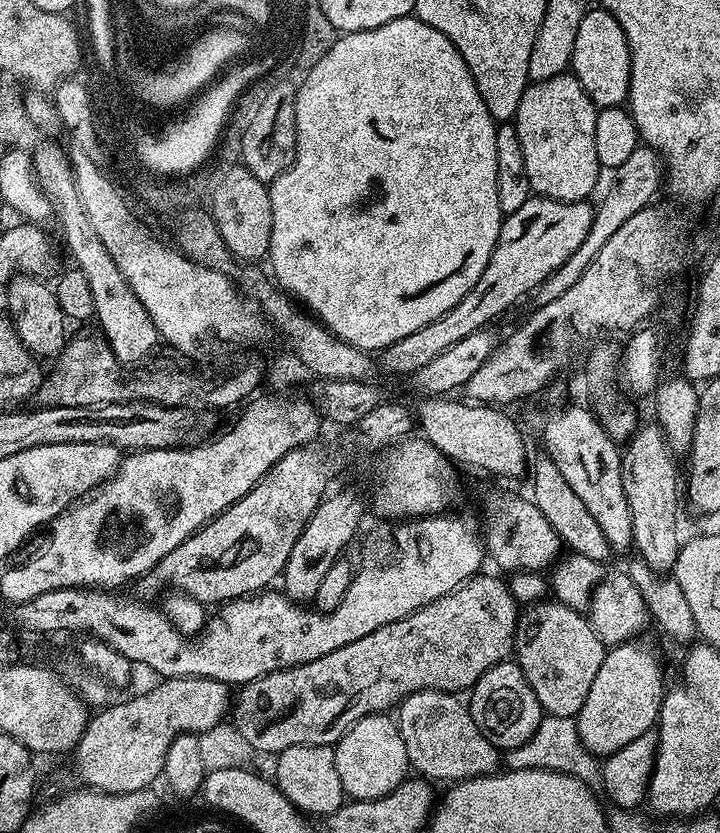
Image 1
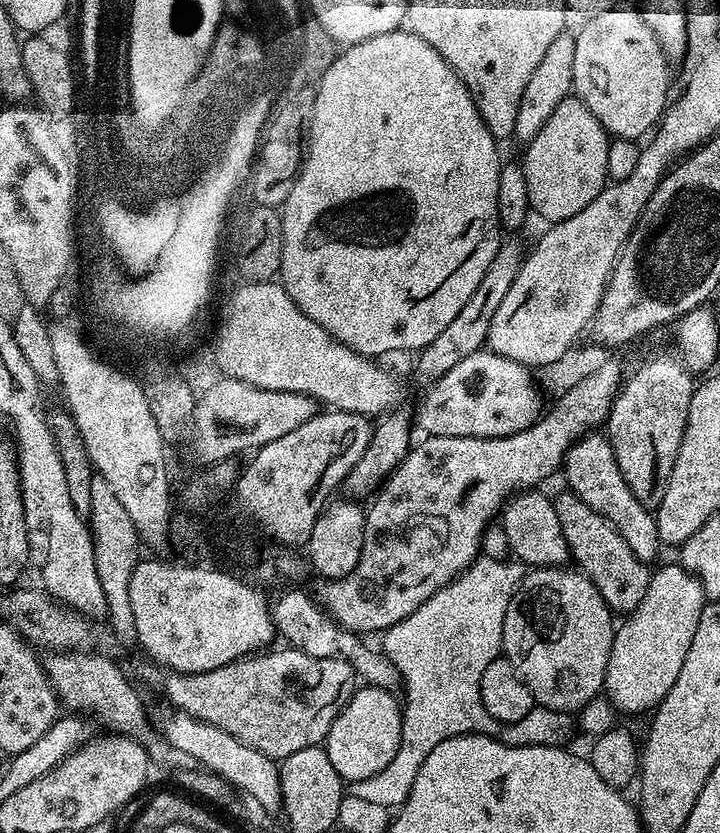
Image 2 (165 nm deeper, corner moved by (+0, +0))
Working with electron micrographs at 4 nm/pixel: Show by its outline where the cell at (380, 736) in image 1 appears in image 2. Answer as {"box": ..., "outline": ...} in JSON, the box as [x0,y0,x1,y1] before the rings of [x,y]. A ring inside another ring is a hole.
{"box":[326,687,402,782],"outline":[[[357,687],[348,700],[348,705],[334,718],[328,731],[326,751],[334,770],[345,782],[368,779],[381,774],[398,751],[402,738],[401,701],[385,688]]]}

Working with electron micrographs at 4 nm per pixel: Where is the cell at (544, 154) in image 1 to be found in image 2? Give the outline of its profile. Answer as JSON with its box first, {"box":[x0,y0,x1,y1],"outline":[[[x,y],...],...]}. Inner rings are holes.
{"box":[522,95,610,222],"outline":[[[570,95],[546,118],[546,124],[534,138],[527,141],[522,159],[526,174],[526,190],[530,194],[531,211],[536,212],[544,222],[559,222],[574,218],[578,210],[586,210],[594,198],[609,183],[606,154],[610,137],[604,128],[590,114],[582,101]]]}

